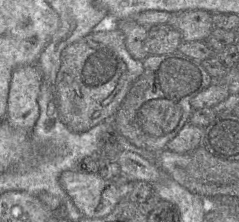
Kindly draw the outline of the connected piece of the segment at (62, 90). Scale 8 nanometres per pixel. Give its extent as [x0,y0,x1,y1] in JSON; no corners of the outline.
[56,28,143,133]

